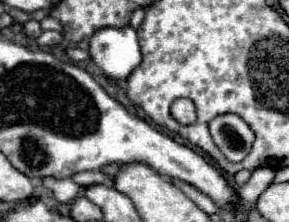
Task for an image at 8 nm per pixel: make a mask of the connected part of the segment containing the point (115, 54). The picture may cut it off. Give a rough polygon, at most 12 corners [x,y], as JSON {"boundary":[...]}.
{"boundary":[[104,27],[90,57],[124,81],[142,61],[136,29]]}

